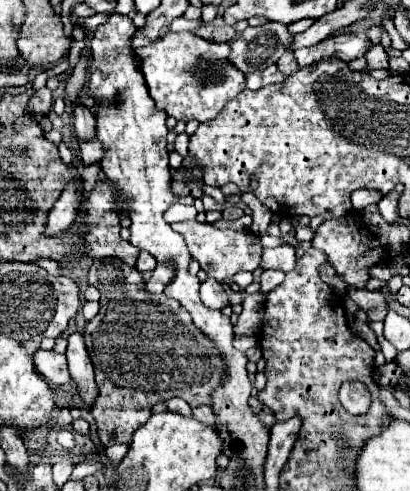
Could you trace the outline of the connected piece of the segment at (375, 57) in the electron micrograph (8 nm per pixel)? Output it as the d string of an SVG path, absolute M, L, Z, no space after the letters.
M379 43L379 45L373 45L367 53L365 53L367 61L369 61L369 69L387 69L389 67L389 55L385 51L385 47Z

